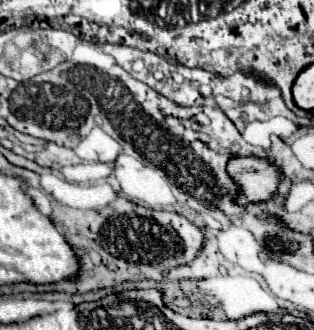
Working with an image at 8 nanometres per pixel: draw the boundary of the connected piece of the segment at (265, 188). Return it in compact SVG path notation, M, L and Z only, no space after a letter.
M245 156L245 158L229 158L229 176L237 186L241 186L241 194L237 194L235 202L239 206L267 202L277 192L283 182L283 172L269 162L267 158Z

